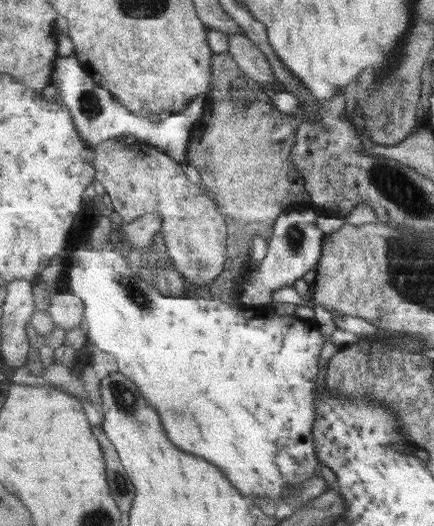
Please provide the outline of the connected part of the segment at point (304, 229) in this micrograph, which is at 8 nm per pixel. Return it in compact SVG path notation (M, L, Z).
M307 204L296 206L276 220L274 233L269 240L267 255L259 262L258 269L255 269L255 266L251 264L250 273L246 274L246 278L243 278L242 284L240 284L238 299L242 307L271 307L271 296L275 290L285 288L285 286L293 287L293 282L303 278L307 272L317 271L324 249L324 240L327 236L317 226L317 218L320 214L311 204Z

